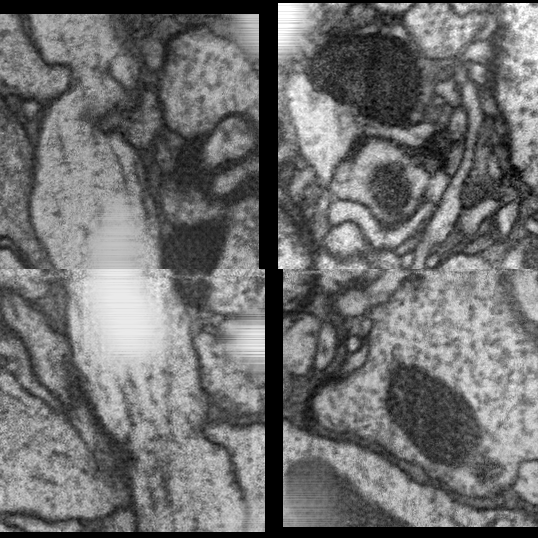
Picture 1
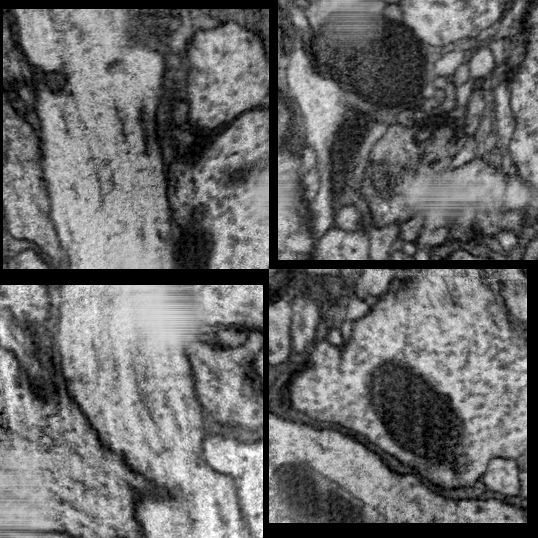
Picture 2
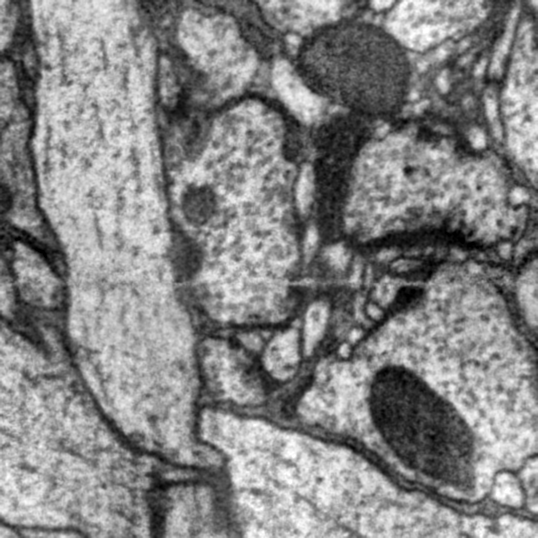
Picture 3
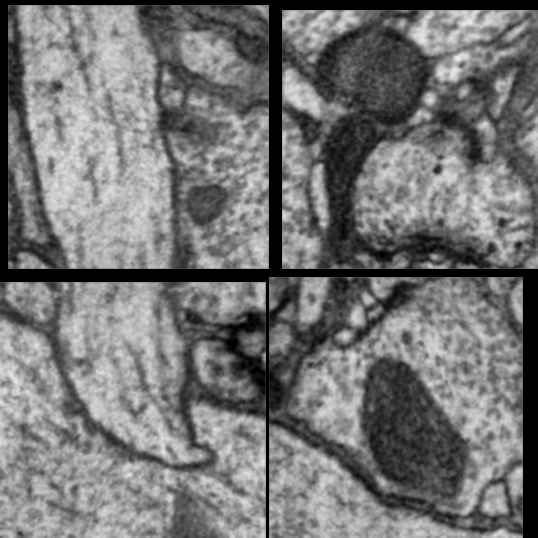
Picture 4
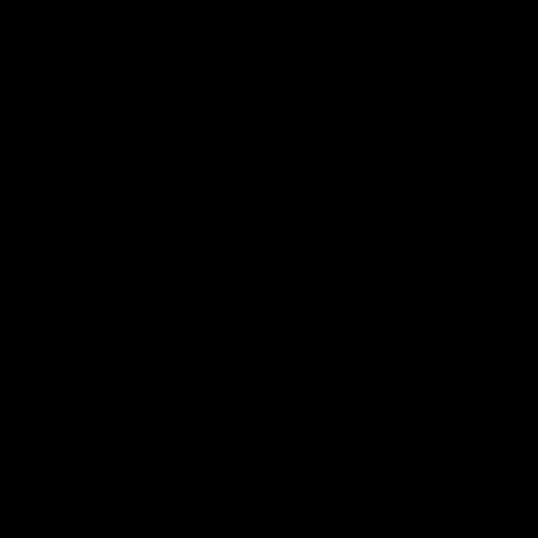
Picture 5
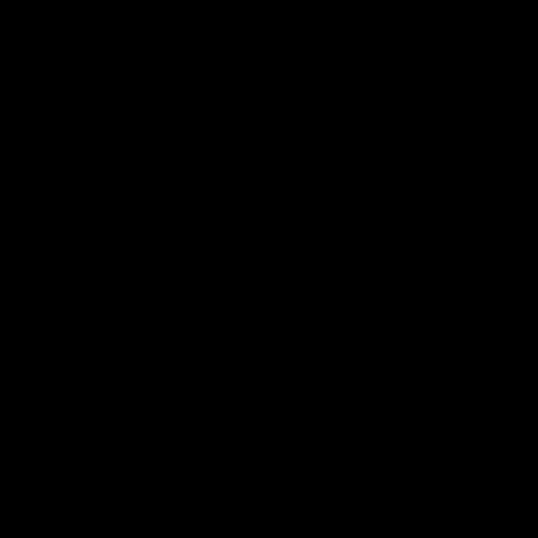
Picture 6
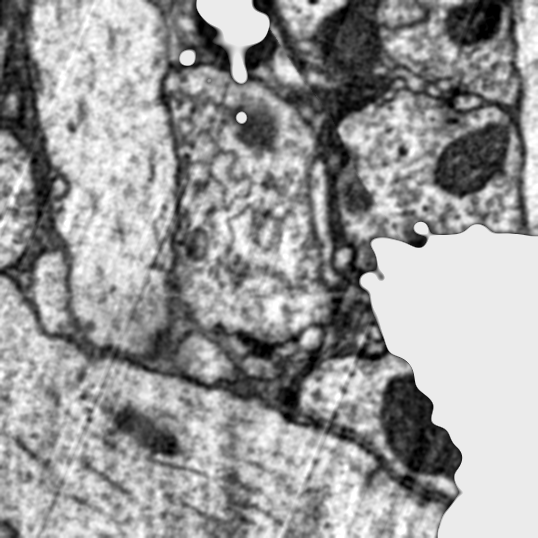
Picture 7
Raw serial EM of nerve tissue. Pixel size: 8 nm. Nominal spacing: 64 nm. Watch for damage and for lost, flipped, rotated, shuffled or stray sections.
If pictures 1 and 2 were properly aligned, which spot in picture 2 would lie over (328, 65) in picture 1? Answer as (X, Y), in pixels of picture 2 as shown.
(328, 48)

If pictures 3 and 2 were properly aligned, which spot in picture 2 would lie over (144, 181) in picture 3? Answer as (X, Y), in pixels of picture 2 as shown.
(148, 193)

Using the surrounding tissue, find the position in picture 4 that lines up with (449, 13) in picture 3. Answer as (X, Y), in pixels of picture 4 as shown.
(478, 18)

